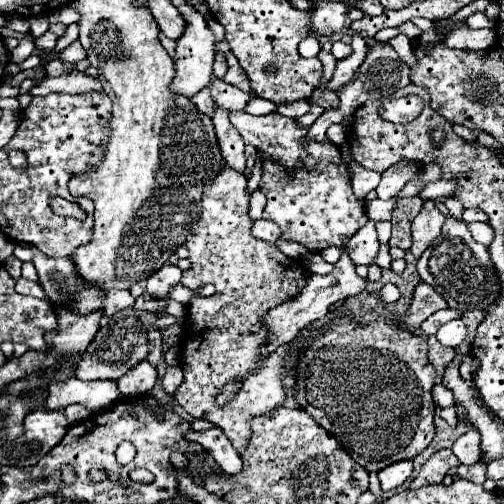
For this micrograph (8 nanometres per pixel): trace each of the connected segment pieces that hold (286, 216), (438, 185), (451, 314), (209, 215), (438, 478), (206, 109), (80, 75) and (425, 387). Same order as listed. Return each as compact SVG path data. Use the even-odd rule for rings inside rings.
M230 112L230 122L246 144L256 146L262 158L262 182L266 192L266 208L262 218L280 226L282 238L300 242L312 252L324 246L342 246L344 238L356 234L364 224L364 204L356 200L350 186L350 172L340 162L340 150L332 142L302 142L308 128L298 126L292 118L270 112L266 116L250 116L246 112Z
M448 178L448 180L438 180L434 184L424 186L418 194L424 201L435 200L454 194L458 190L458 178Z
M450 308L440 310L440 312L434 312L430 318L426 318L426 320L422 322L420 330L422 330L426 336L436 334L436 332L438 332L438 328L440 328L442 324L446 324L448 320L454 320L454 318L460 318L460 314L458 314L456 310L450 310Z
M224 166L224 172L220 172L208 188L204 188L202 216L192 226L184 242L190 252L188 262L192 268L182 272L182 286L192 292L192 300L186 306L188 326L184 326L184 336L180 340L180 368L184 372L184 380L174 392L176 402L190 416L218 424L238 454L248 448L252 438L250 420L270 414L284 404L286 394L282 372L292 346L302 338L298 334L292 342L278 346L266 360L262 360L264 364L258 366L260 350L270 336L262 320L270 308L294 300L312 276L306 266L300 264L302 260L288 258L276 244L250 234L248 200L250 194L246 178L232 172L228 166ZM206 284L216 288L212 296L200 296ZM238 376L242 386L230 402L218 406L216 398L228 380Z
M444 448L444 450L438 450L436 454L432 454L424 466L420 468L420 474L410 482L410 490L414 488L422 488L426 484L432 484L432 482L442 482L444 476L456 468L460 464L460 460L454 456L454 452L450 448Z
M208 88L200 90L200 92L196 94L196 98L192 98L192 102L194 102L196 108L198 108L202 114L206 114L206 116L212 116L214 110L216 110L216 104L212 104L212 98L210 98Z
M70 72L70 74L62 74L56 78L44 78L38 86L34 86L30 90L32 96L44 96L50 92L64 92L64 94L82 94L82 92L90 92L90 90L102 91L101 83L86 76L84 72Z
M336 316L336 324L316 334L316 340L298 362L296 400L358 464L368 472L378 472L392 462L414 458L430 444L434 436L434 402L430 396L434 380L436 368L428 362L428 346L422 336L398 324L390 324L384 316L376 318L372 324L354 324Z

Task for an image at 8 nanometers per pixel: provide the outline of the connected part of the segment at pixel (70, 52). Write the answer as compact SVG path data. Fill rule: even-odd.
M78 40L72 42L66 50L60 52L60 60L62 60L62 62L68 62L68 64L76 64L76 62L80 62L80 60L84 60L84 58L86 58L86 52L84 52L84 48L80 46Z

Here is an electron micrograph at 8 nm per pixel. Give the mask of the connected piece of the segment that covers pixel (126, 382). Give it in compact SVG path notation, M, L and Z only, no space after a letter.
M144 360L118 380L118 390L122 392L122 396L140 396L148 394L154 388L154 384L156 384L156 368L148 364L148 360Z

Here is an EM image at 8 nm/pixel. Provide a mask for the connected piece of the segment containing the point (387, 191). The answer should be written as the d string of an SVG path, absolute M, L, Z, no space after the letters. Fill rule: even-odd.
M402 160L402 162L396 162L392 164L390 168L384 170L382 174L382 180L376 188L378 192L378 198L380 200L390 200L394 198L404 186L406 182L410 182L412 178L416 178L416 174L422 170L422 164L418 162L412 162L412 160Z

